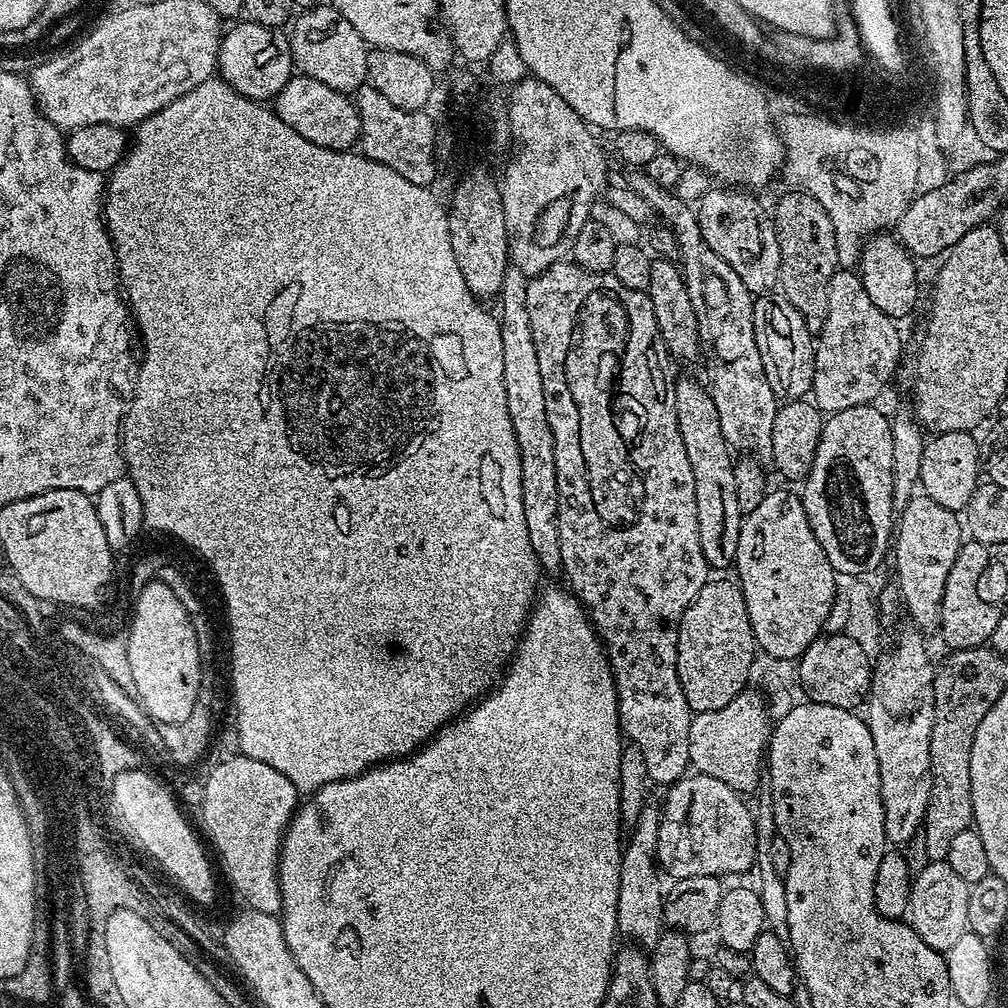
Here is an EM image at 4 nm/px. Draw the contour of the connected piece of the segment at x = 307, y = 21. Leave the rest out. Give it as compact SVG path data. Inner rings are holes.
M317 6L301 11L291 28L292 58L295 67L303 75L318 78L318 82L330 86L330 90L349 94L365 87L368 78L369 45L365 44L362 34L358 34L358 30L354 30L354 26L350 26L350 22L346 22L346 18L338 14L336 8Z

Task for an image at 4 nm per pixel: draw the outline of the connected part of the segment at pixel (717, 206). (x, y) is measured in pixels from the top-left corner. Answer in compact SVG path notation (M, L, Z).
M716 186L712 188L704 197L701 198L700 204L696 208L696 217L698 226L702 230L702 238L725 262L732 267L734 274L742 278L742 282L753 294L768 294L773 291L772 288L781 283L780 281L780 243L773 217L751 196L751 191L737 190L732 186Z

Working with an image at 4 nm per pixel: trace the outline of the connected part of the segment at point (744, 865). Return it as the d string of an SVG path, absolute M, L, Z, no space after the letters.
M685 774L667 789L660 813L656 860L659 867L672 875L673 881L694 878L698 874L710 874L728 878L731 872L746 873L755 865L758 850L756 850L756 824L752 821L752 812L744 805L745 797L735 792L726 782L718 782L718 778Z

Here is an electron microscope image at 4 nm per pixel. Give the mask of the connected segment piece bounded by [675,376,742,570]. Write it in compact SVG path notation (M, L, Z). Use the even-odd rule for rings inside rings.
M690 377L676 380L675 406L678 410L678 428L682 430L682 442L686 442L686 458L690 458L690 470L694 473L694 498L698 502L698 534L702 542L702 554L709 569L731 569L736 562L742 513L739 508L736 464L733 449L729 448L722 434L722 422L718 422L718 410L712 401L712 393Z

